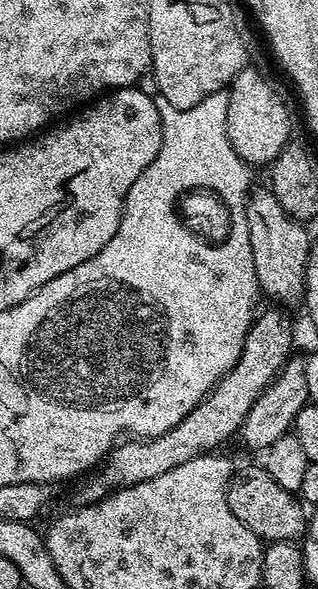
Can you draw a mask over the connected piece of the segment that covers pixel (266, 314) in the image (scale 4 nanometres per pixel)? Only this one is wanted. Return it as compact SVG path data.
M264 311L261 315L259 312L254 321L249 322L248 332L244 334L244 342L240 344L240 354L236 356L234 367L212 386L211 391L178 425L174 425L172 429L162 433L160 436L152 438L132 437L127 440L129 443L124 441L112 448L103 462L99 464L98 472L100 471L101 474L92 479L85 478L80 481L85 481L85 483L77 485L76 492L72 495L73 504L76 507L84 507L88 503L97 503L99 499L105 499L107 495L111 495L113 491L120 490L121 487L129 487L135 483L150 481L162 473L170 473L170 469L174 469L194 457L215 452L218 448L221 448L218 446L226 439L230 438L231 435L232 437L235 436L239 432L240 426L246 421L254 401L258 401L258 397L272 384L276 374L284 368L284 363L293 354L292 323L283 315L285 312L280 311Z

